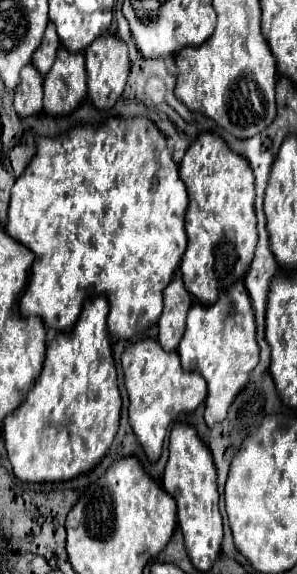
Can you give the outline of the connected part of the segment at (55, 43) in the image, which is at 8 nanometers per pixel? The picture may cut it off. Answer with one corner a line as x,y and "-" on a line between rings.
49,21
47,29
45,29
45,35
43,35
43,41
37,47
37,51
33,53
33,65
39,69
41,75
45,75
47,69
51,69
59,45
61,45
61,41
59,41
59,35
55,31
55,25

